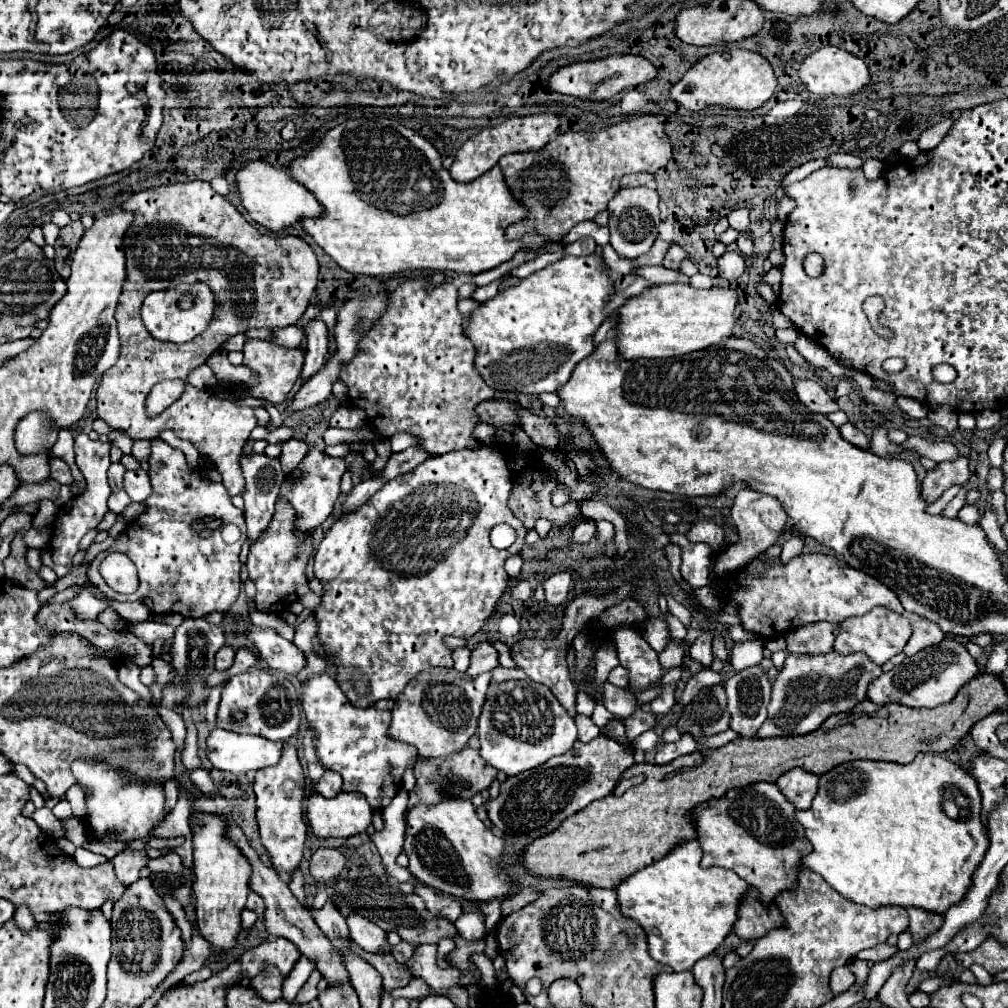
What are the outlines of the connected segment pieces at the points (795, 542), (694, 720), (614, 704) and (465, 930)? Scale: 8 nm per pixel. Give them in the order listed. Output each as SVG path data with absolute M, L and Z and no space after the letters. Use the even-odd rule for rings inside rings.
M791 536L791 538L783 544L783 552L781 552L779 560L781 560L783 564L787 564L787 562L789 562L793 556L797 556L801 550L803 550L803 540L801 540L801 536Z
M721 684L703 688L691 704L687 704L677 720L677 730L681 734L691 734L697 742L705 736L721 734L729 728L727 696Z
M605 684L605 692L603 692L603 704L605 708L619 716L619 718L629 718L631 714L637 712L639 704L637 704L637 696L629 690L629 688L617 688L613 684Z
M469 912L469 914L461 914L455 920L455 926L459 930L459 934L467 940L475 940L475 938L483 938L485 936L485 916L483 912Z

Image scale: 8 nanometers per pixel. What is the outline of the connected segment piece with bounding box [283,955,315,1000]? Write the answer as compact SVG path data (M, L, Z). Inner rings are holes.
M301 955L297 960L297 964L295 964L295 968L289 972L289 976L287 976L285 984L283 984L283 998L285 1000L293 1000L297 996L299 988L305 984L305 980L309 978L313 968L315 968L315 964Z

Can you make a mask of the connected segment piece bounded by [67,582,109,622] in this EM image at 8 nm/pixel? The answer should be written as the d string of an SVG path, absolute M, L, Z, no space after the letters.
M87 582L83 586L77 586L77 596L67 602L75 610L77 620L97 622L99 614L105 608L109 608L109 600L107 598L97 598L93 590L95 590L95 586L91 582Z

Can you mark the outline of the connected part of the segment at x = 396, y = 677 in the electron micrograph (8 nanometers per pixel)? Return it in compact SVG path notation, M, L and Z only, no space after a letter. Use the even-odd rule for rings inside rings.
M479 446L475 450L453 450L453 452L447 452L447 454L431 456L423 464L419 464L413 472L407 472L403 476L393 478L381 490L377 490L371 496L371 500L367 500L367 504L359 506L355 512L345 512L331 526L331 530L325 534L325 538L319 544L317 554L315 554L315 578L323 584L323 598L321 598L319 608L315 608L315 616L317 616L317 622L319 622L317 636L319 636L319 640L321 640L323 648L325 648L325 654L329 654L333 658L333 662L339 666L337 682L339 682L341 690L345 692L345 696L351 700L353 706L367 708L373 702L381 700L381 698L395 700L399 696L399 692L407 686L407 682L411 678L415 678L415 674L419 674L421 670L427 670L431 666L447 666L447 668L451 668L451 650L443 644L443 636L447 636L447 634L457 636L457 638L473 636L475 632L481 630L483 622L498 610L509 586L509 576L503 570L505 558L509 554L519 554L521 552L527 533L523 523L513 516L513 512L507 506L509 492L511 492L511 470L507 468L507 458L501 454L499 448ZM501 522L513 526L513 529L517 532L516 541L507 550L497 550L489 542L491 528L495 524L501 524ZM353 670L361 670L367 676L367 680L369 680L369 696L353 694L353 686L349 684L349 678L351 678Z

